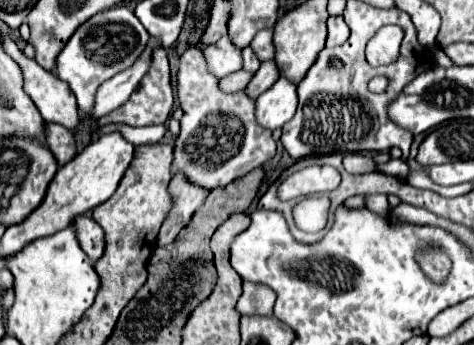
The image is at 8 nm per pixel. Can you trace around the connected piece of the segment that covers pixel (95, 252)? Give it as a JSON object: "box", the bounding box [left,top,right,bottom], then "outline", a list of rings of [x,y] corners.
{"box":[74,216,104,262],"outline":[[[80,216],[74,220],[76,232],[78,232],[78,242],[80,248],[88,254],[88,258],[92,262],[100,260],[104,254],[104,230],[100,228],[100,224],[96,224],[90,216]]]}

